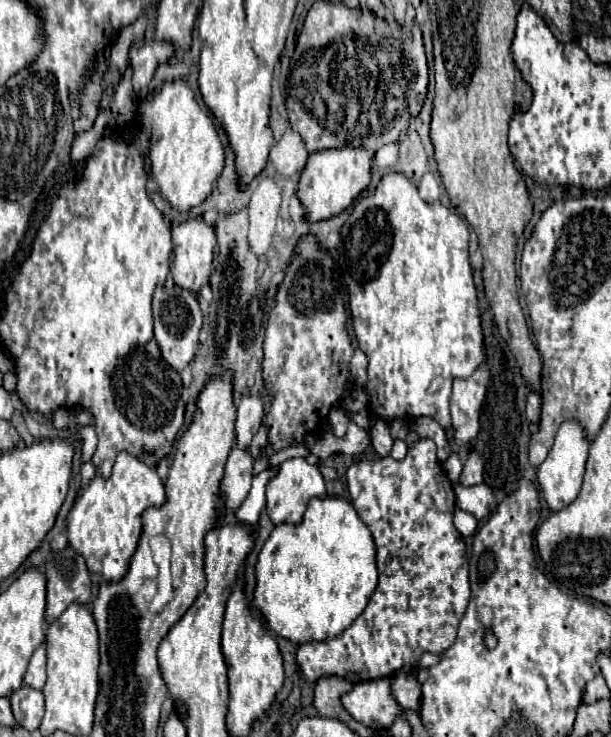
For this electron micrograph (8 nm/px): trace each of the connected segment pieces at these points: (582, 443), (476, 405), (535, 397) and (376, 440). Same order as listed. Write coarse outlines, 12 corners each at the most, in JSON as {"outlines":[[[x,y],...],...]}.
{"outlines":[[[579,420],[559,426],[537,472],[553,512],[583,484],[589,440]],[[477,368],[453,382],[453,438],[467,444],[477,436],[489,372]],[[531,392],[527,398],[527,420],[537,424],[541,398]],[[385,420],[371,426],[371,446],[385,458],[393,438]]]}

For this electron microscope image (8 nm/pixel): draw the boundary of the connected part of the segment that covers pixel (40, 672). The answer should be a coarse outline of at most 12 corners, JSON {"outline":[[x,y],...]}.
{"outline":[[45,646],[33,652],[23,684],[43,690]]}

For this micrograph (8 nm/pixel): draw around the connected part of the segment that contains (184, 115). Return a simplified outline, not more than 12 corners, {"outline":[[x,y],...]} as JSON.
{"outline":[[185,78],[139,104],[151,174],[175,210],[199,206],[225,166]]}

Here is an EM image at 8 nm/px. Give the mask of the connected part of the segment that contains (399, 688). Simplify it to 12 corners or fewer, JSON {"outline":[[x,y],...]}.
{"outline":[[393,676],[393,698],[403,710],[419,710],[421,684]]}

